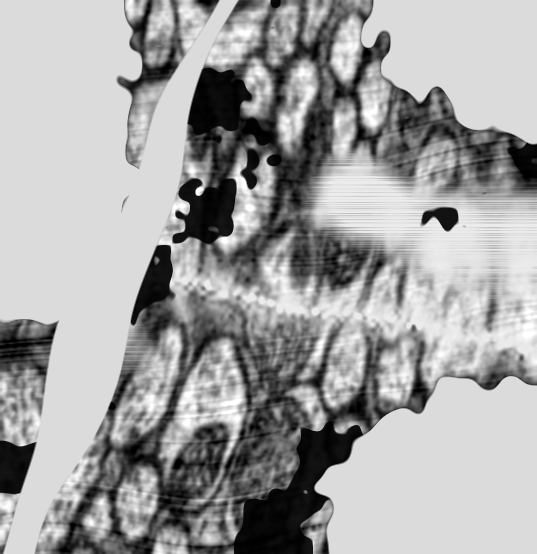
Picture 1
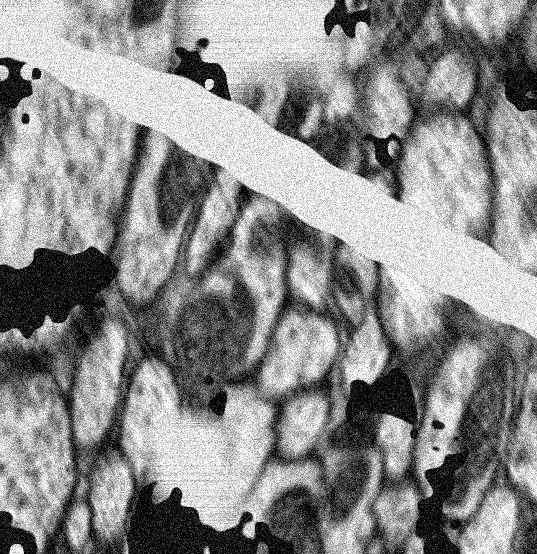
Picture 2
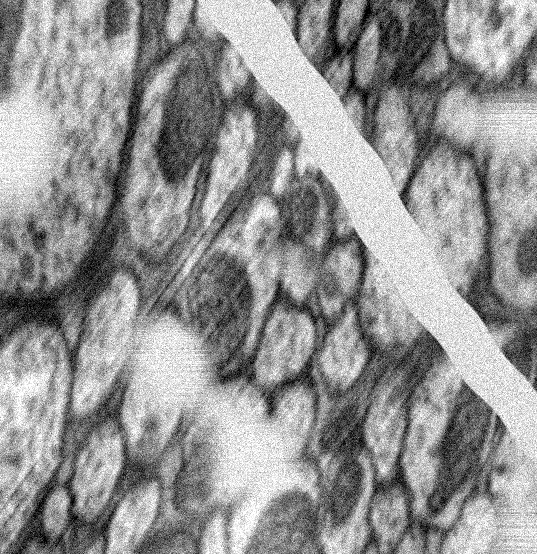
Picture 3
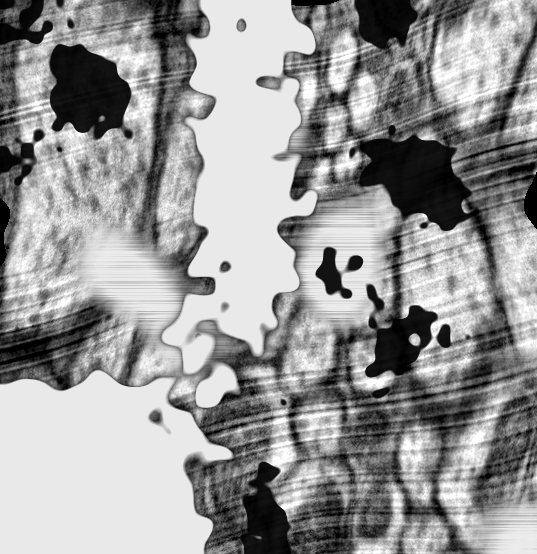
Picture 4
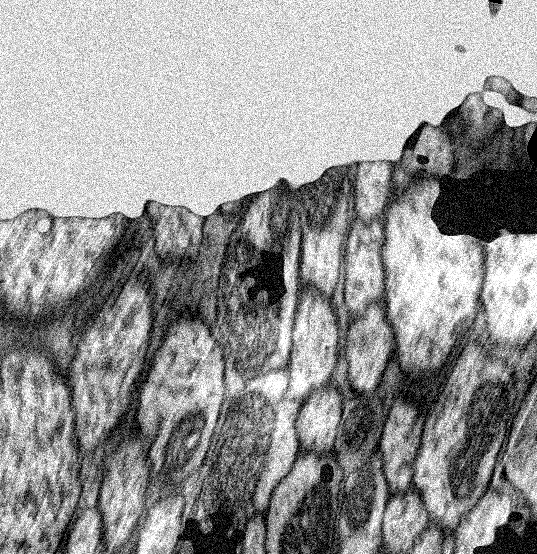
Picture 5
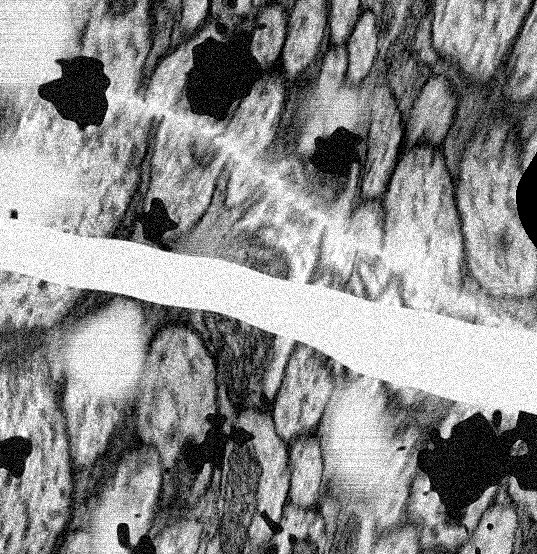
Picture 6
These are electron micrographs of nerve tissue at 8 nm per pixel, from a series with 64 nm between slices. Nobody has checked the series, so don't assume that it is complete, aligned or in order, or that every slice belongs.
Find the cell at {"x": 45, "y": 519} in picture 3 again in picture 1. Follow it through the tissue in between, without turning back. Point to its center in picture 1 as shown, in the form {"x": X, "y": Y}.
{"x": 96, "y": 525}

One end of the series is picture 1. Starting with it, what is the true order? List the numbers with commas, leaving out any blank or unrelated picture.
1, 4, 5, 6, 2, 3

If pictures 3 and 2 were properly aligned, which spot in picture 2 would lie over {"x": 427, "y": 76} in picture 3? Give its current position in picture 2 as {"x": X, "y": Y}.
{"x": 420, "y": 45}

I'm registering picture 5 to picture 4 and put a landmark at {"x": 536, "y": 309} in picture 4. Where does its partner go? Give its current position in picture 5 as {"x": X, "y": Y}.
{"x": 520, "y": 311}

